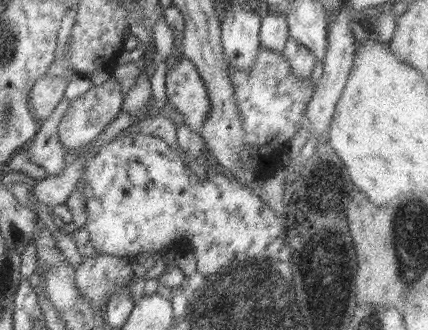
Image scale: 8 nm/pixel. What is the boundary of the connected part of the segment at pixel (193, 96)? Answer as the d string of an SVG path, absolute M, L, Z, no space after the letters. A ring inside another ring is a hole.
M182 58L166 73L167 103L184 115L184 125L200 133L208 113L210 98L194 64Z

